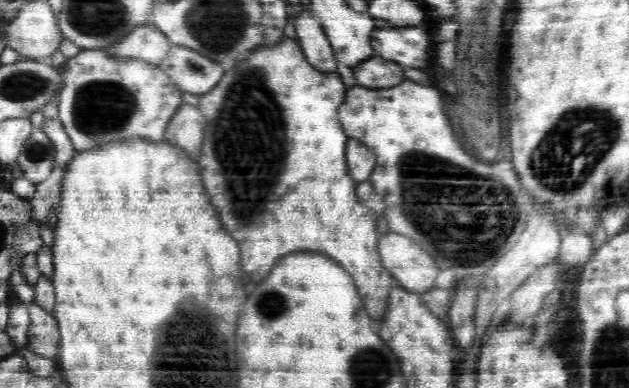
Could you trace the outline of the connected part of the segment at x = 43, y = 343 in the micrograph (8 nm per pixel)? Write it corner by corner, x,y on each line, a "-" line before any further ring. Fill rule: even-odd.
36,302
28,306
30,323
28,326
27,349
48,359
56,359
59,353
60,334
57,319

